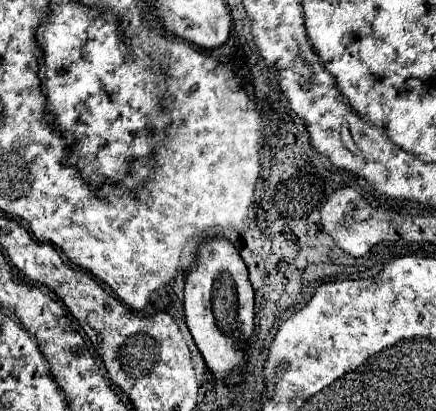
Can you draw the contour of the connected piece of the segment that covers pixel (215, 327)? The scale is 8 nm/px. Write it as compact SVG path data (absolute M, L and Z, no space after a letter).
M211 239L197 251L195 267L185 281L185 319L207 367L217 379L225 379L243 361L241 345L253 335L253 287L237 249L225 239Z

